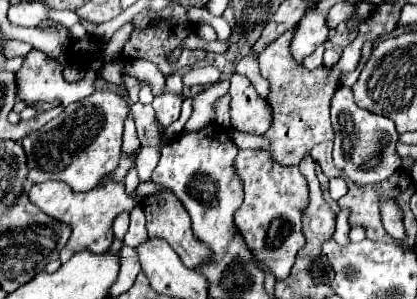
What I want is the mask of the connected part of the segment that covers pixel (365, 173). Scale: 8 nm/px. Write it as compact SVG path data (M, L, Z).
M341 86L333 95L331 123L335 131L333 161L351 183L355 185L381 183L401 167L401 157L395 153L399 141L399 133L395 131L395 125L383 115L373 115L367 109L359 109L353 101L350 87Z

